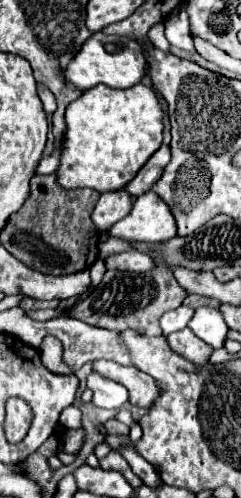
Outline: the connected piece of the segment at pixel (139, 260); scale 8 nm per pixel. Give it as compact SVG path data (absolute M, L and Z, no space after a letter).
M125 251L125 253L111 255L105 259L105 265L107 265L107 269L137 271L137 273L143 273L143 271L149 271L155 267L153 259L145 253L139 253L139 251Z

